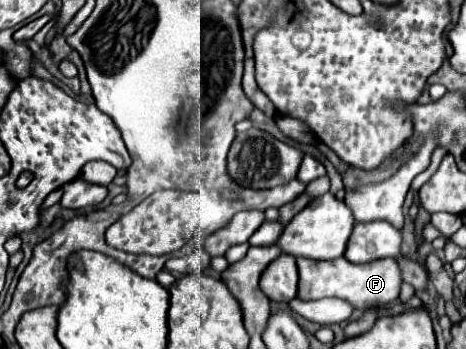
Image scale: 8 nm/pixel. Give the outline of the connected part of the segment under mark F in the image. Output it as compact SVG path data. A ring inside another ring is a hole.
M345 257L333 261L315 261L315 259L297 259L299 269L299 299L323 299L339 297L353 305L353 309L369 309L377 305L393 303L399 297L401 271L395 259L379 259L369 263L349 263Z

